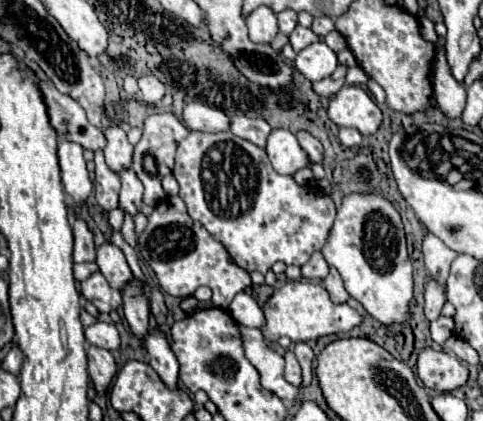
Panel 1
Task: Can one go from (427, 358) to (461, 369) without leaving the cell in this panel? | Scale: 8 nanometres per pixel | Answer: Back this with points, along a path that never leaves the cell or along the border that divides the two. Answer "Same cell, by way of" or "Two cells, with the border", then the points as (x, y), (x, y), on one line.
Same cell, by way of (444, 367), (454, 364)

